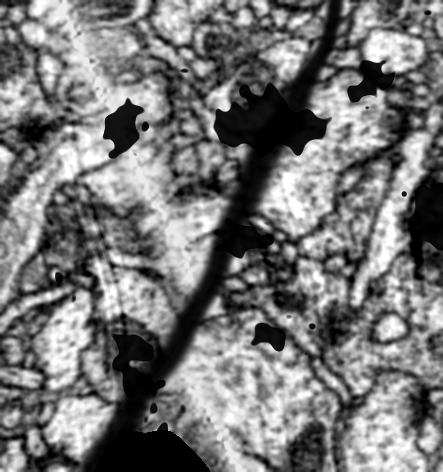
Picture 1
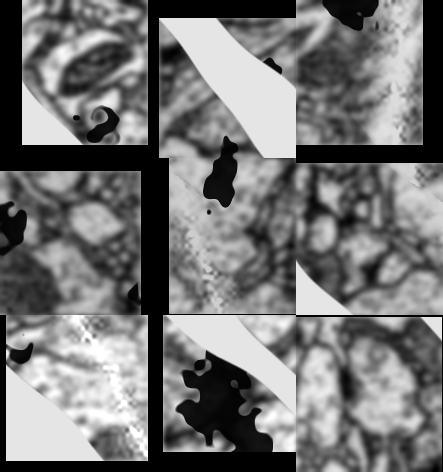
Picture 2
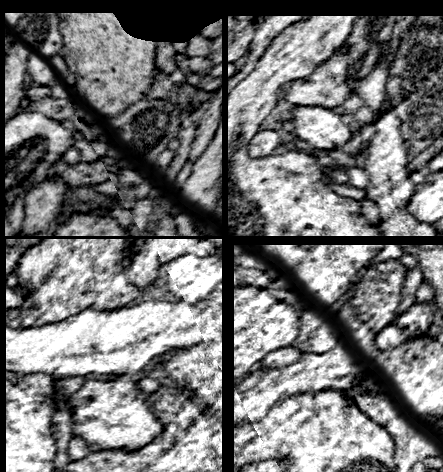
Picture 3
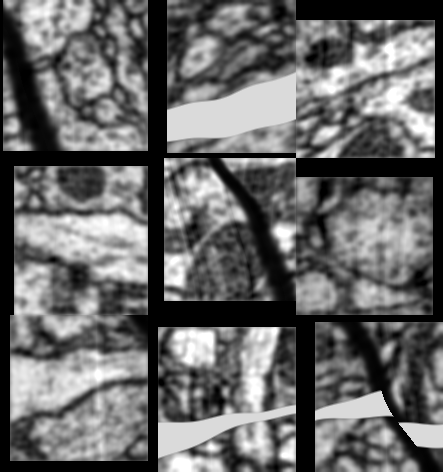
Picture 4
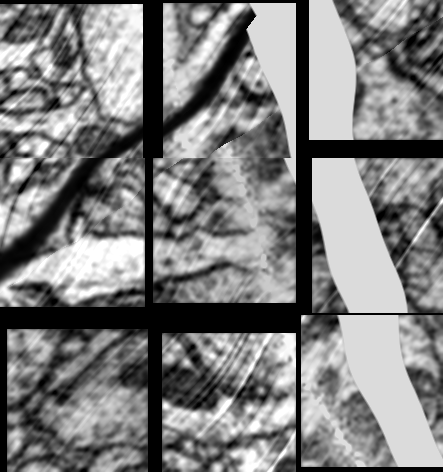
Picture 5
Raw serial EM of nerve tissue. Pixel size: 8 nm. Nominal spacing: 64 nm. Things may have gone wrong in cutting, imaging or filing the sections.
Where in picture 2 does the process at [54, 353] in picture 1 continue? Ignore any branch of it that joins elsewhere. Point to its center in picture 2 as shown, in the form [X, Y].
[320, 400]

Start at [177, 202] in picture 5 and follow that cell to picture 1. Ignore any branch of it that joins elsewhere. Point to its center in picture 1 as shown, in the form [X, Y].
[203, 213]

